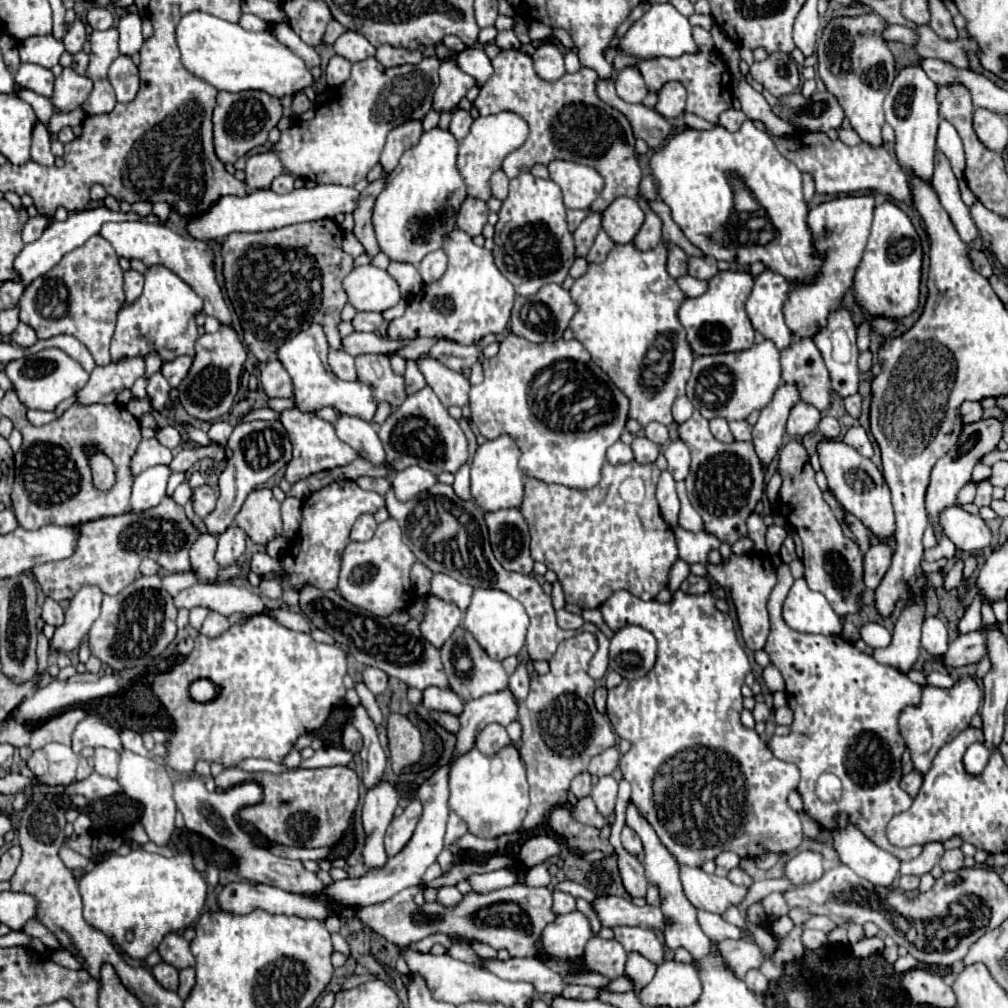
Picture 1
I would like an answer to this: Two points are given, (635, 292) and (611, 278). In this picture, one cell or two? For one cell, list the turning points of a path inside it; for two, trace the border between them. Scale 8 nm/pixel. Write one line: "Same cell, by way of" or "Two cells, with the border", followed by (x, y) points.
Same cell, by way of (635, 290)

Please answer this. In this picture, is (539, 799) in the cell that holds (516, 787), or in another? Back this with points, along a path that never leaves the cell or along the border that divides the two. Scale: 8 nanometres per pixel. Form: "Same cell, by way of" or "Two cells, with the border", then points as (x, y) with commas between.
Two cells, with the border (468, 832), (484, 839), (491, 839), (492, 837), (513, 833), (522, 826), (529, 807), (529, 785), (527, 782), (527, 769), (522, 761), (519, 747)

